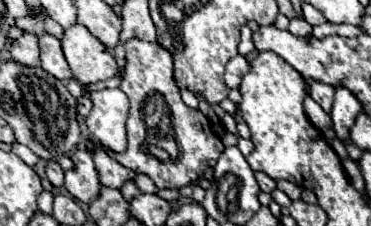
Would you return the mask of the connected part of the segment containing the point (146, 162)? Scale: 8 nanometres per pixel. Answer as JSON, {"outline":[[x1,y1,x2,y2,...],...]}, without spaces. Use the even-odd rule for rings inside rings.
{"outline":[[132,38,126,48,126,76,120,82,120,90,130,100,130,116,126,122,128,148,122,154,106,150,122,166,148,174,158,188,182,188,190,180,196,180,208,166,214,166,220,158,224,144,214,134,210,120,200,110,188,108,172,78,172,56,156,42,144,42],[150,100,152,122,146,122,146,104]]}

